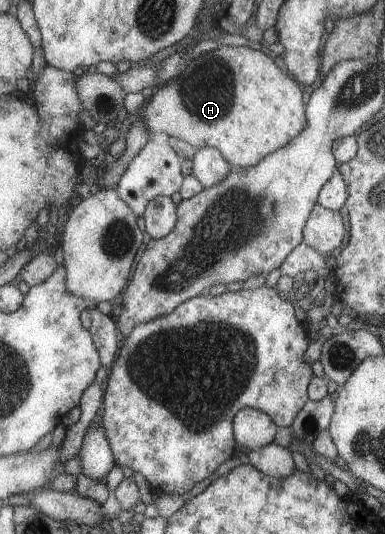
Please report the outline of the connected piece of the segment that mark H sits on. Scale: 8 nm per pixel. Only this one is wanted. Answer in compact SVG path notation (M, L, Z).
M220 45L190 60L185 69L168 82L153 89L152 95L140 103L134 117L143 120L150 136L167 134L186 142L195 150L205 147L220 150L233 169L257 165L263 157L286 145L306 128L301 88L293 82L293 77L285 76L285 72L277 68L258 46Z

